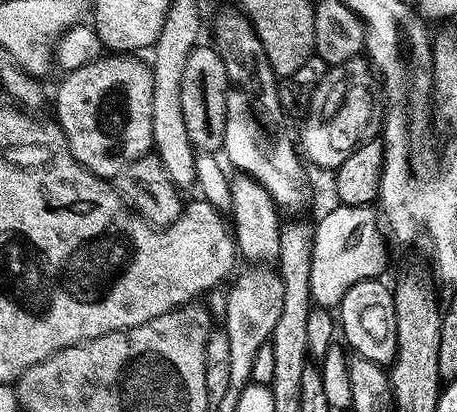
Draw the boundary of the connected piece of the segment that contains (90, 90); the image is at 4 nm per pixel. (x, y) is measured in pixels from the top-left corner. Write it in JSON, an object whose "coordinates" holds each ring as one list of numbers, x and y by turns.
{"coordinates":[[107,53,100,55,88,62,87,65,80,66,75,70,66,72,61,78,62,81,57,89,57,115,55,121,63,129,63,133,69,142,71,153,79,165,83,165,87,171,95,173,101,179,112,180,125,166,131,165,137,158,143,158,150,154,153,146,153,129,151,123,151,105,153,101,153,68,148,62,141,63,141,57,133,53]]}

